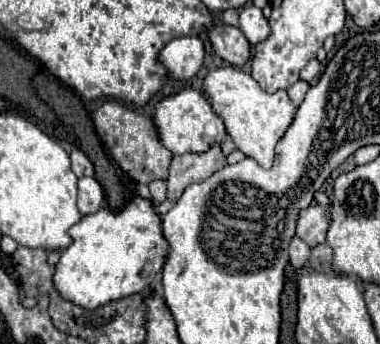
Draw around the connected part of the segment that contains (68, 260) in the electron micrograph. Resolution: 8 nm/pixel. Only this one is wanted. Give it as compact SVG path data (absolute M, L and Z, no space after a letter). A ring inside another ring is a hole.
M133 197L115 213L103 207L91 215L85 215L79 223L75 223L69 229L69 235L73 237L73 243L65 249L65 253L61 253L61 259L55 265L53 281L61 297L67 297L69 301L75 301L77 305L85 309L95 309L109 301L117 301L121 297L141 293L145 287L149 287L155 273L159 273L163 268L167 253L169 253L167 239L163 237L163 231L161 231L161 215L155 211L151 199L143 199L143 197ZM147 263L153 267L151 273L143 269Z

